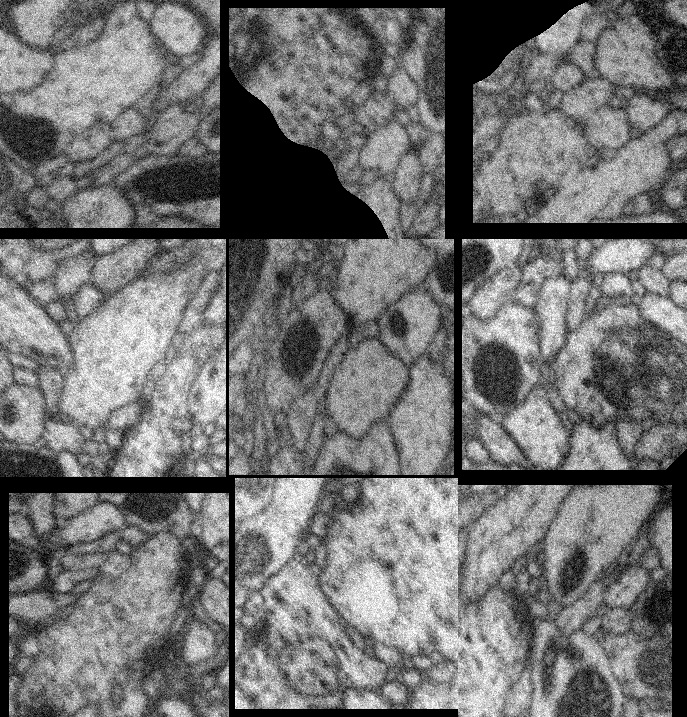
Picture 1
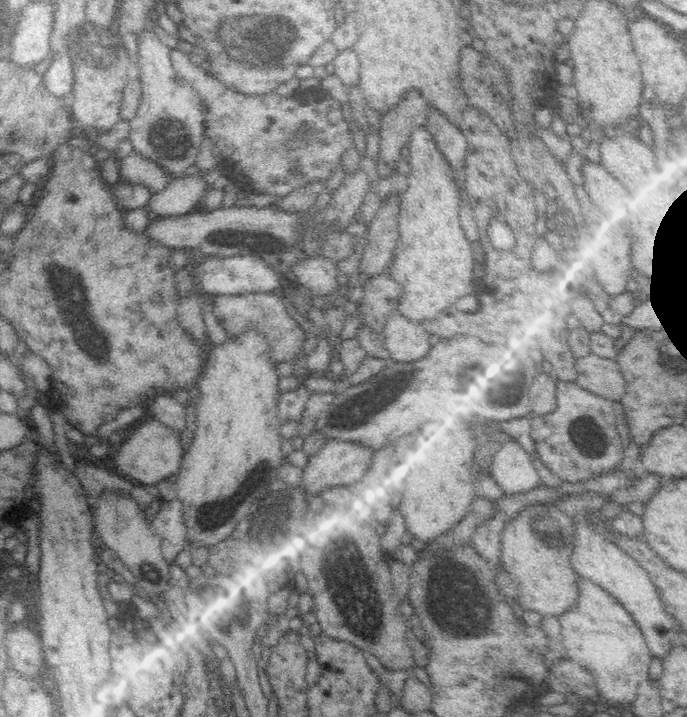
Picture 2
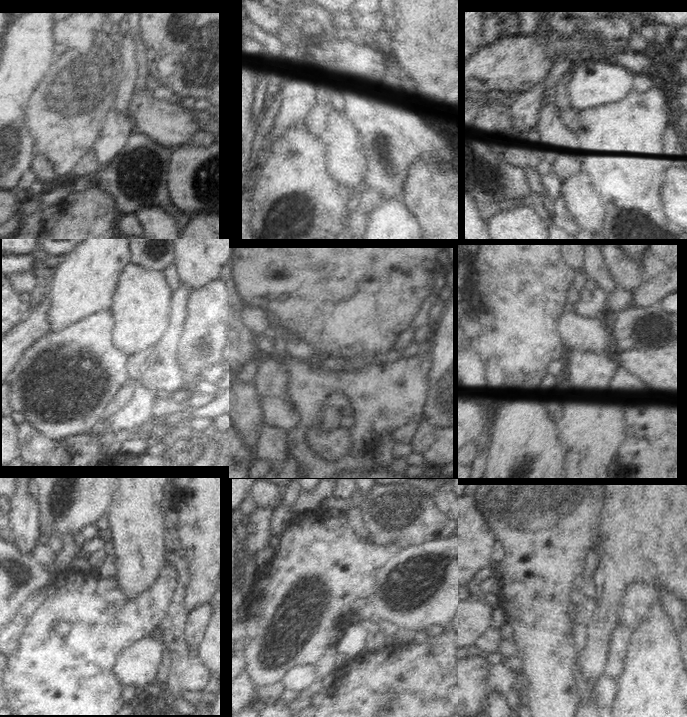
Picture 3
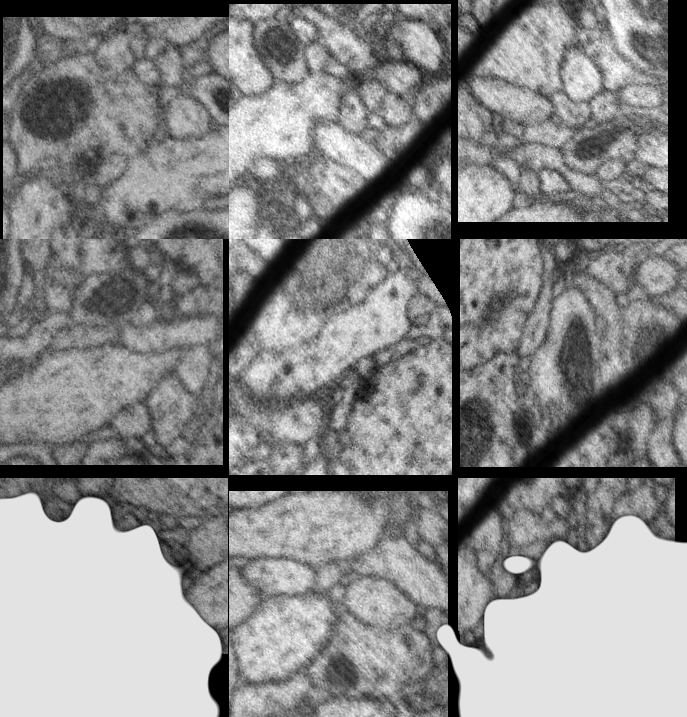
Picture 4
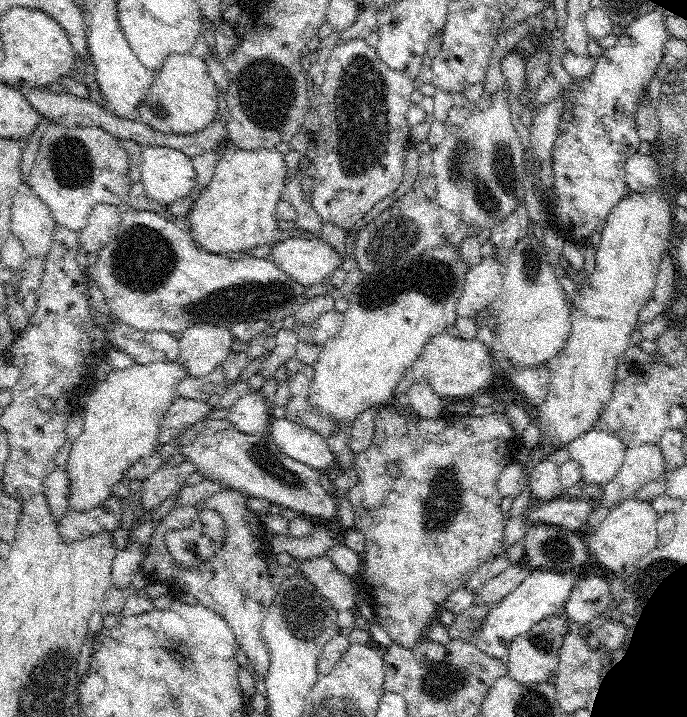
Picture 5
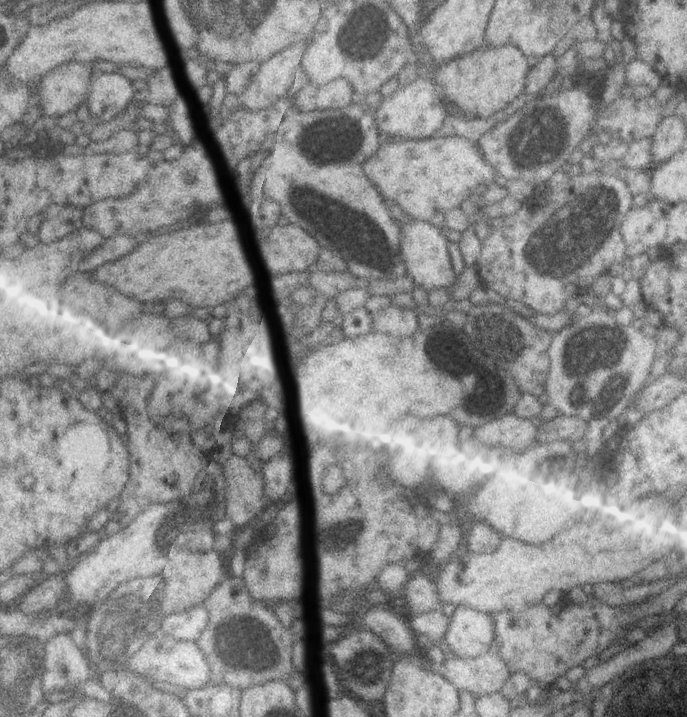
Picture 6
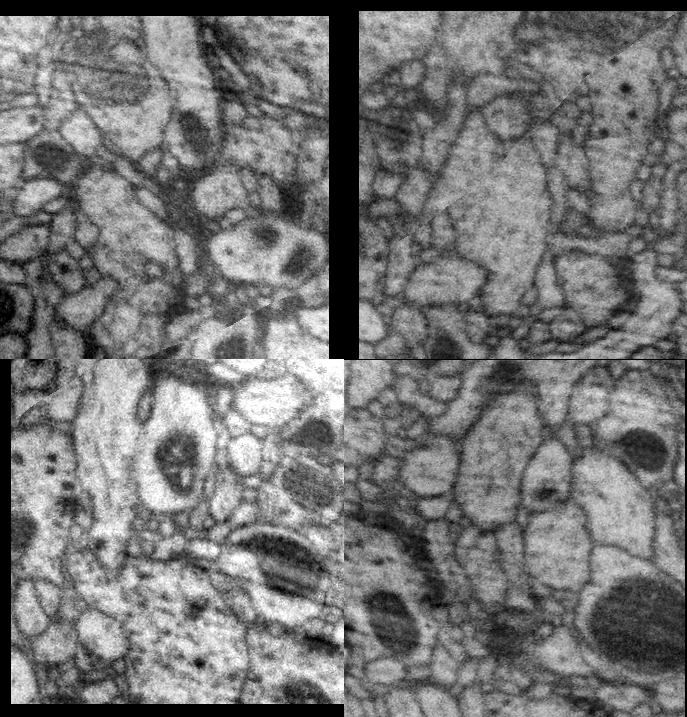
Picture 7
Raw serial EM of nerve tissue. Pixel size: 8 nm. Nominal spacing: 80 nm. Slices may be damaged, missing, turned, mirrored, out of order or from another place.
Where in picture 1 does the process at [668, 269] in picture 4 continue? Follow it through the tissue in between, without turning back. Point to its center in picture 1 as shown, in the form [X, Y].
[625, 592]

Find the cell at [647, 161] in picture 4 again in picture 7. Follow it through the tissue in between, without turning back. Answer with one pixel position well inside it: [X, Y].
[445, 280]

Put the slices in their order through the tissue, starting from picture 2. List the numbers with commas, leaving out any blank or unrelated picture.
2, 5, 6, 1, 3, 7, 4

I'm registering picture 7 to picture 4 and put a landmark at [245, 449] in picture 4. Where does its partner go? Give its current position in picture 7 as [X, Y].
[241, 175]

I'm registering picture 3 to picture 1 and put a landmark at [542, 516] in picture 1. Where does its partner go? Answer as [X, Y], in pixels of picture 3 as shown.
[121, 504]

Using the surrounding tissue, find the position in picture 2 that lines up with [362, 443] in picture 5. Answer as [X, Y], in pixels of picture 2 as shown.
[185, 318]

